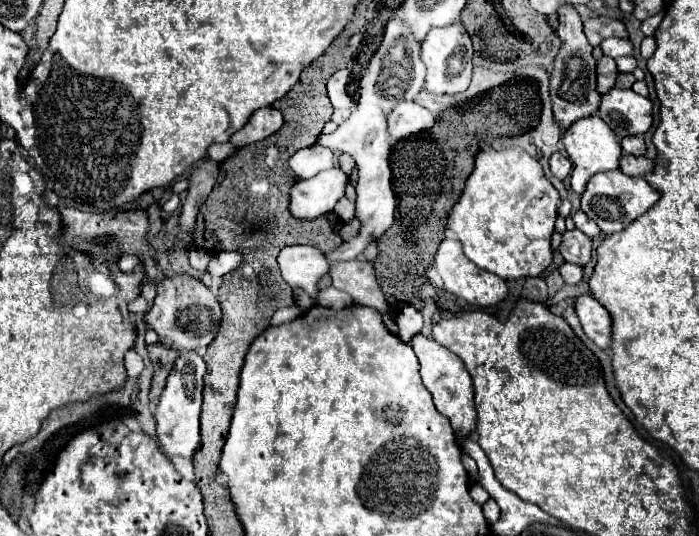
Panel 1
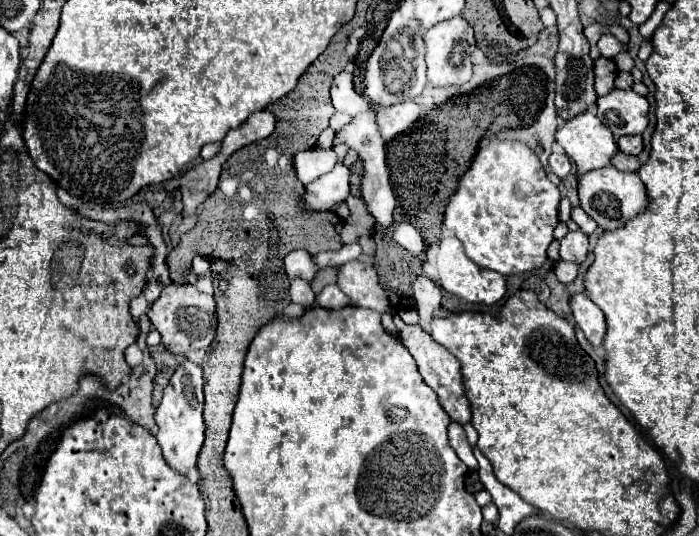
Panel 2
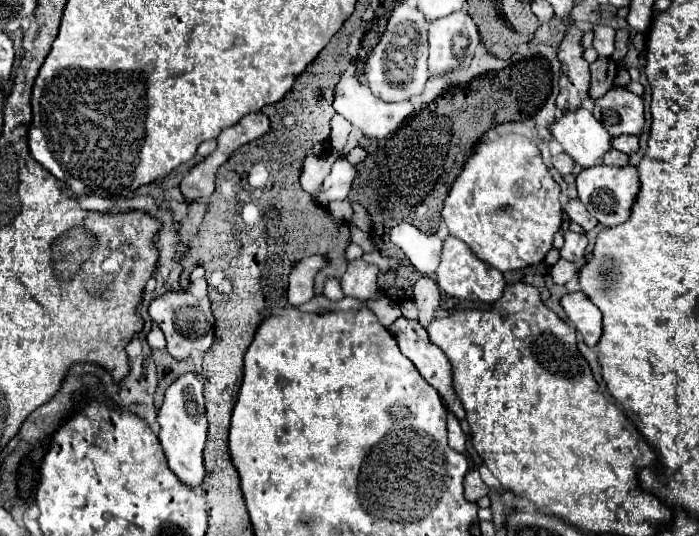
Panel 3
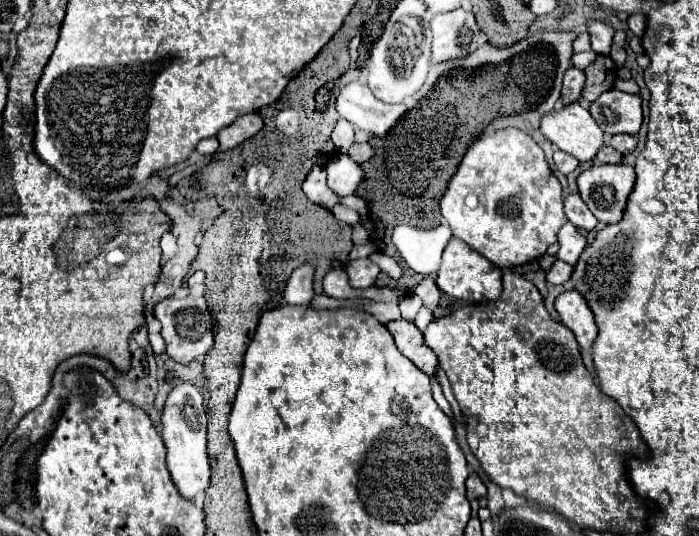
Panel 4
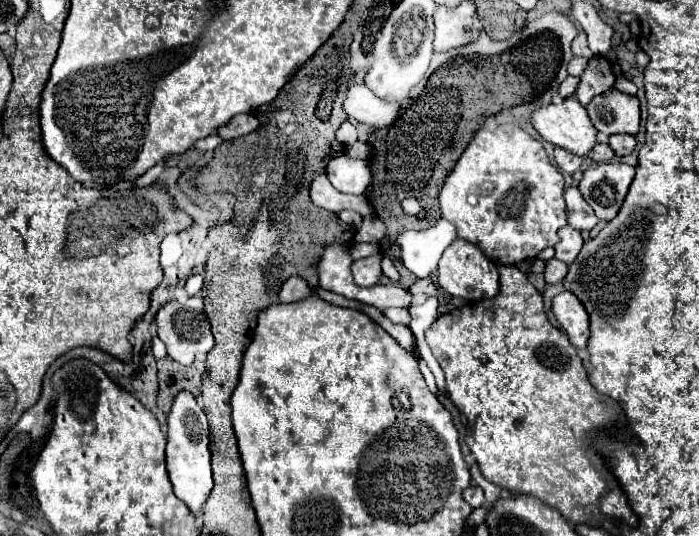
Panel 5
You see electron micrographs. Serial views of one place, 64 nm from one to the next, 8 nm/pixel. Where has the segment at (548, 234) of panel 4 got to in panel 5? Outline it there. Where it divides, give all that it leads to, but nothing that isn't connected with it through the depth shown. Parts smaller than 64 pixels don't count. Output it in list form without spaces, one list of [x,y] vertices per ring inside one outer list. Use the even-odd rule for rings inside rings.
[[[500,124],[494,130],[476,130],[468,148],[462,152],[440,188],[440,210],[442,218],[456,226],[458,236],[476,244],[492,262],[516,264],[536,258],[540,250],[556,244],[558,228],[566,226],[562,188],[564,176],[548,160],[542,142],[534,140],[516,124]]]

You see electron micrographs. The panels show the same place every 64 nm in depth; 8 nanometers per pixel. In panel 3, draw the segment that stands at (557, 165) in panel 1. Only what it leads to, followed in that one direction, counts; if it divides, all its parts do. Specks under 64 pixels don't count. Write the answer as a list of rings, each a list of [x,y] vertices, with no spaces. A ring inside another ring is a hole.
[[[560,152],[560,154],[552,156],[552,164],[554,164],[554,168],[556,168],[562,176],[570,174],[570,172],[572,172],[572,168],[574,168],[574,160],[572,160],[566,152]]]

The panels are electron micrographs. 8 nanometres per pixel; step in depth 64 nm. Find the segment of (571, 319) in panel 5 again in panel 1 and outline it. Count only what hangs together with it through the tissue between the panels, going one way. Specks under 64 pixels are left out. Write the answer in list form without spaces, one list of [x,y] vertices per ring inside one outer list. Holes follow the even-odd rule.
[[[582,294],[574,302],[574,310],[576,316],[580,318],[586,336],[606,350],[610,346],[610,332],[612,332],[612,320],[606,308],[600,306],[590,294]]]

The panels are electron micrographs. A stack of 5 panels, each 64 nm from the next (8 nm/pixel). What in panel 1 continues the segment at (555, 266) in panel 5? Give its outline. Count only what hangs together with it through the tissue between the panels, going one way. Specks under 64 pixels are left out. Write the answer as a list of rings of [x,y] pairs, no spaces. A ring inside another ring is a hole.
[[[564,262],[558,270],[560,270],[560,274],[562,274],[562,278],[564,278],[566,284],[578,284],[582,280],[582,266]]]

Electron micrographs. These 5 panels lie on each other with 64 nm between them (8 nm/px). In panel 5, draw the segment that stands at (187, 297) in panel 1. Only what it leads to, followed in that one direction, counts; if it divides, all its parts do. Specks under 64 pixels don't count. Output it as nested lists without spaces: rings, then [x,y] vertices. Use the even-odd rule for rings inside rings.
[[[188,298],[184,304],[182,302],[168,302],[164,304],[158,314],[158,338],[166,344],[168,356],[182,366],[190,366],[194,362],[196,352],[208,352],[214,346],[214,336],[210,332],[210,322],[204,314],[204,304],[202,298]]]

